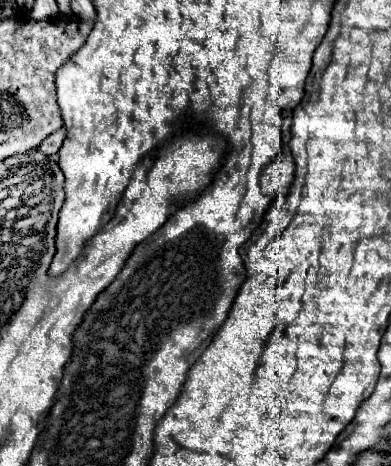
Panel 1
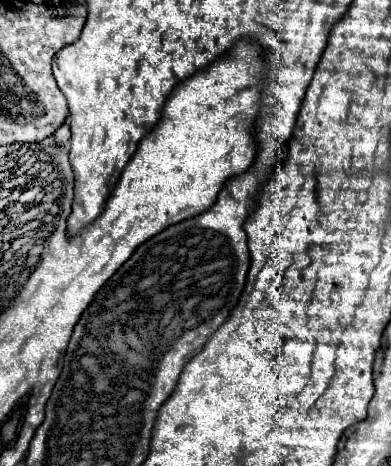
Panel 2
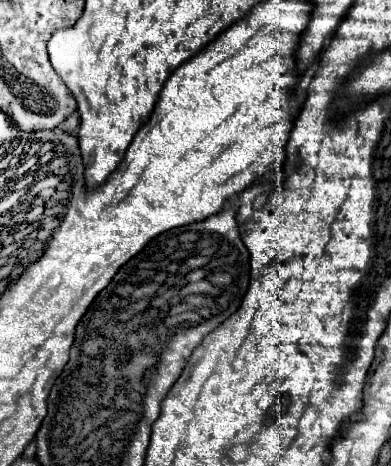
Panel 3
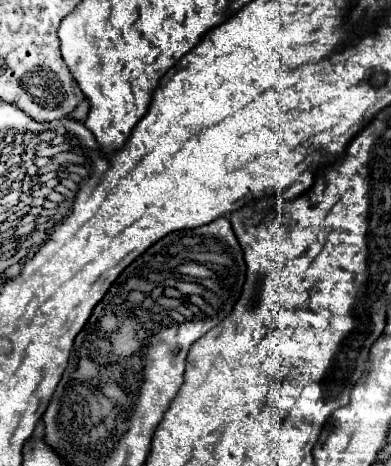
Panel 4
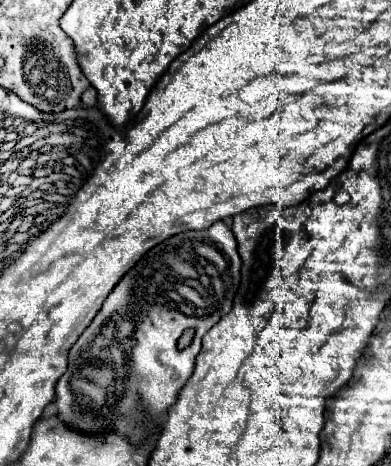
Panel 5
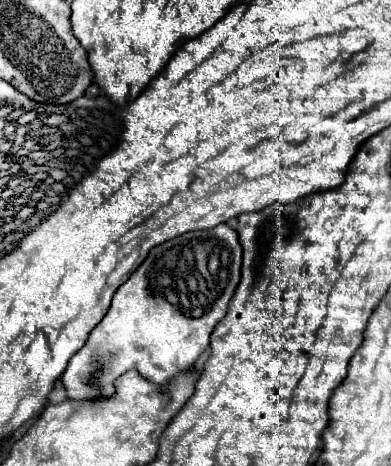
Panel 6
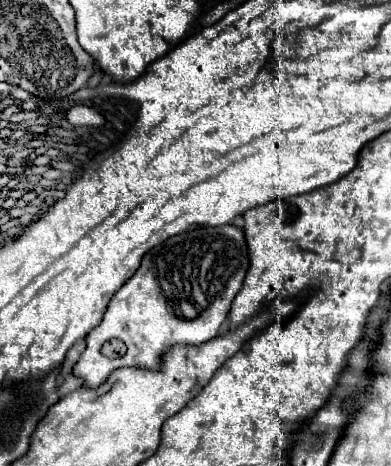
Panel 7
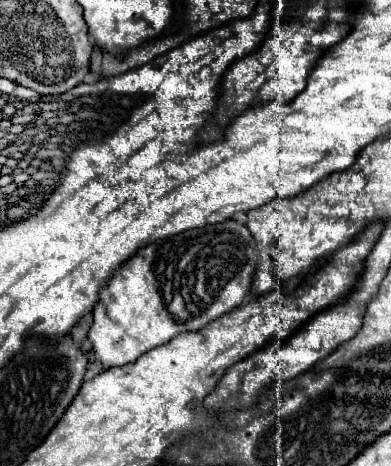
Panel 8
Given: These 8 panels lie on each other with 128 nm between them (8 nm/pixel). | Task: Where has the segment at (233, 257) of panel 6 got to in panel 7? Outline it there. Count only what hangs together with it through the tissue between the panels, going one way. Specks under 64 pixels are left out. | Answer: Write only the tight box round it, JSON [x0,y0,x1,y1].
[72,224,248,388]

